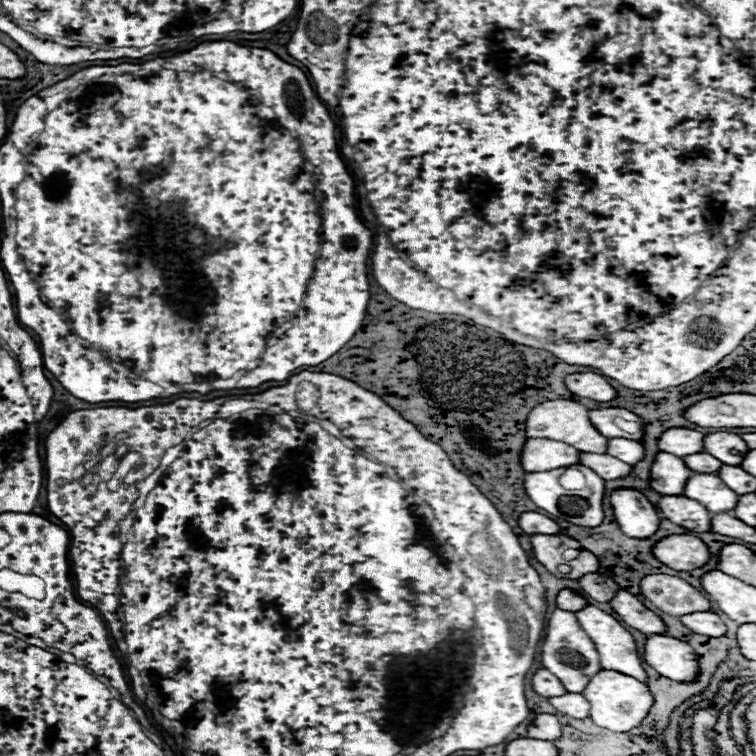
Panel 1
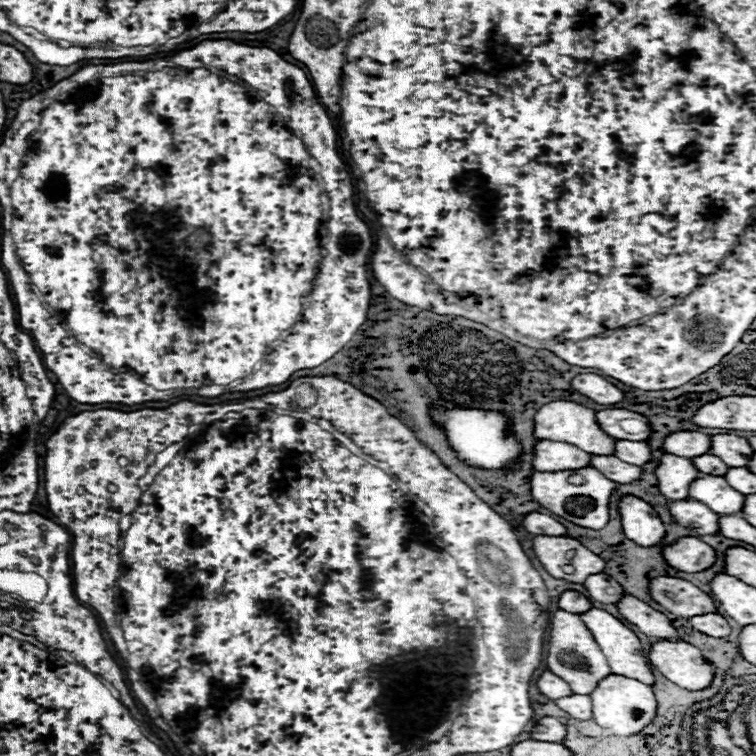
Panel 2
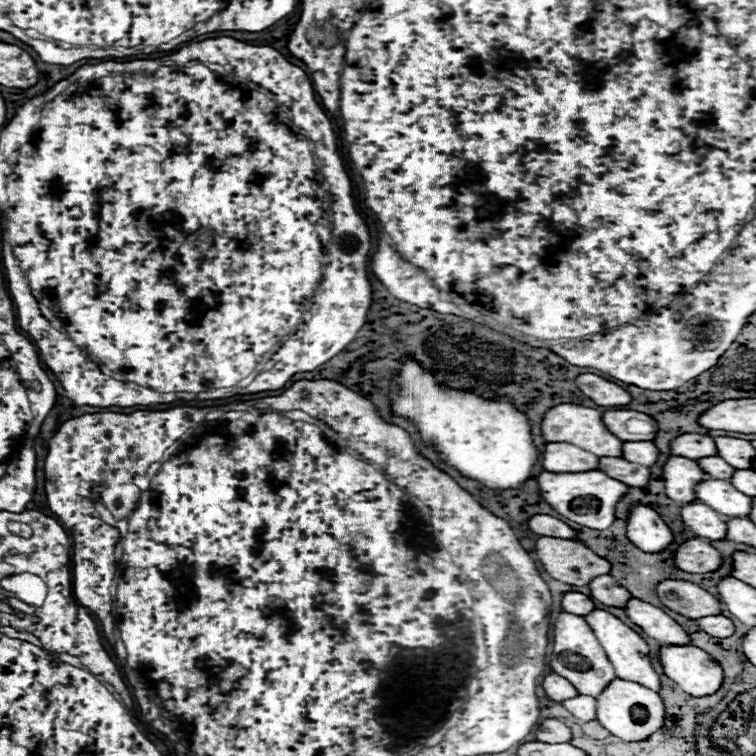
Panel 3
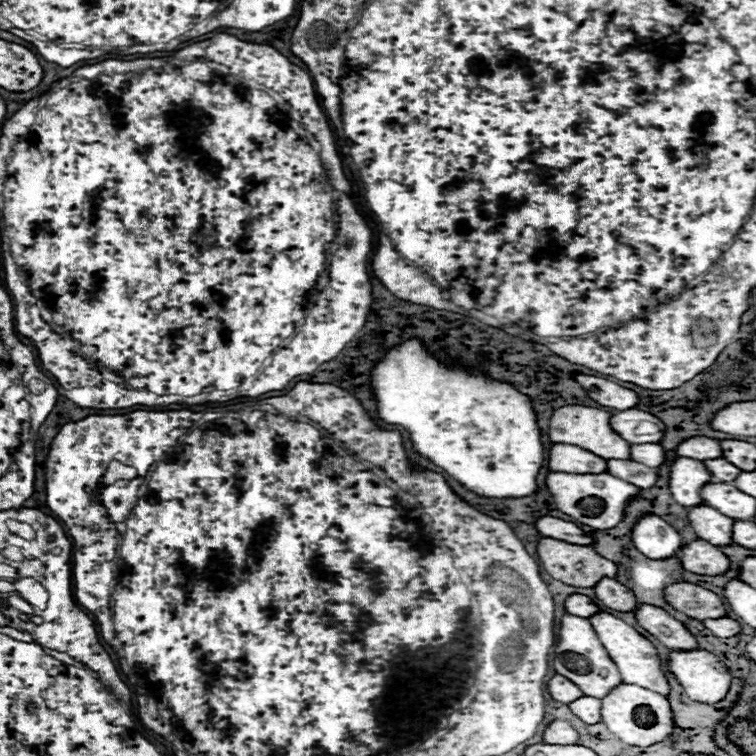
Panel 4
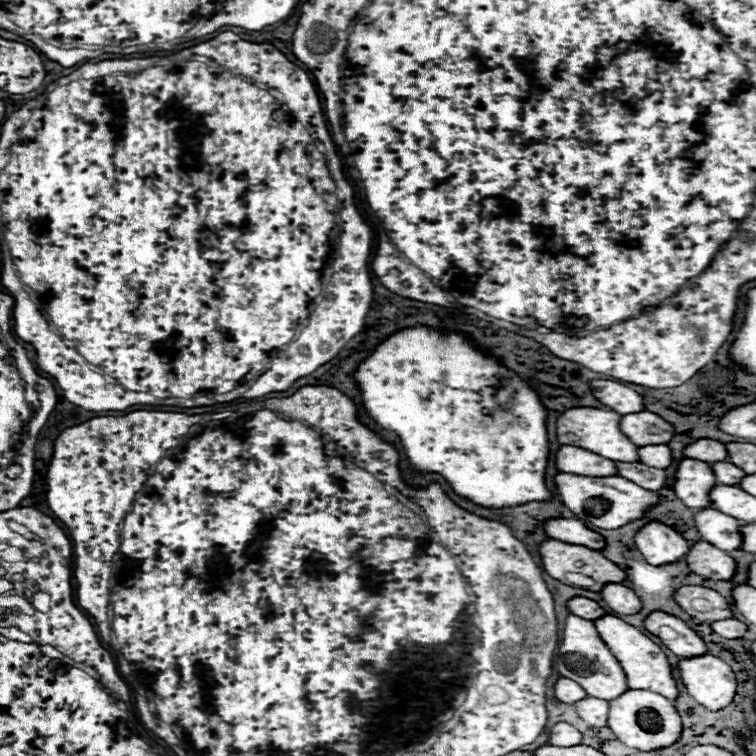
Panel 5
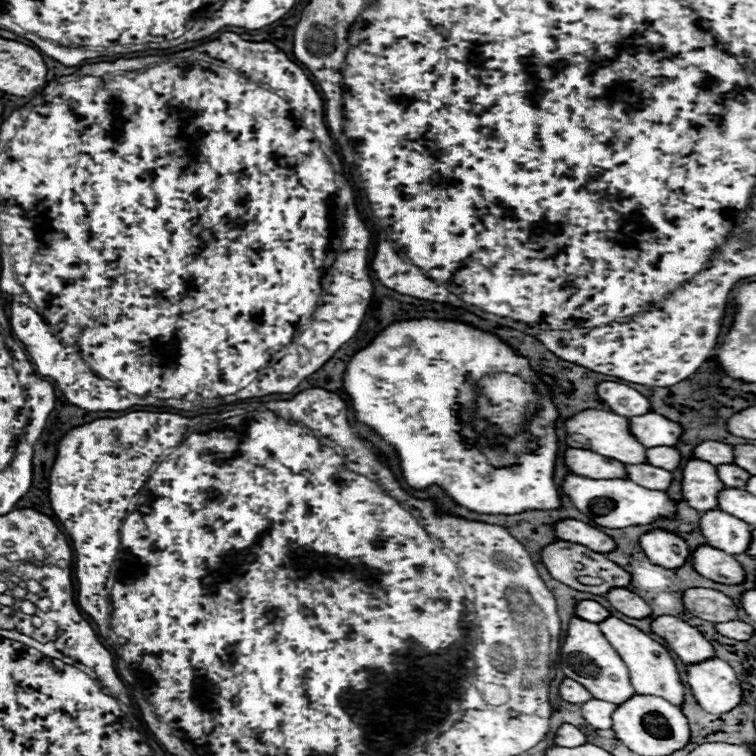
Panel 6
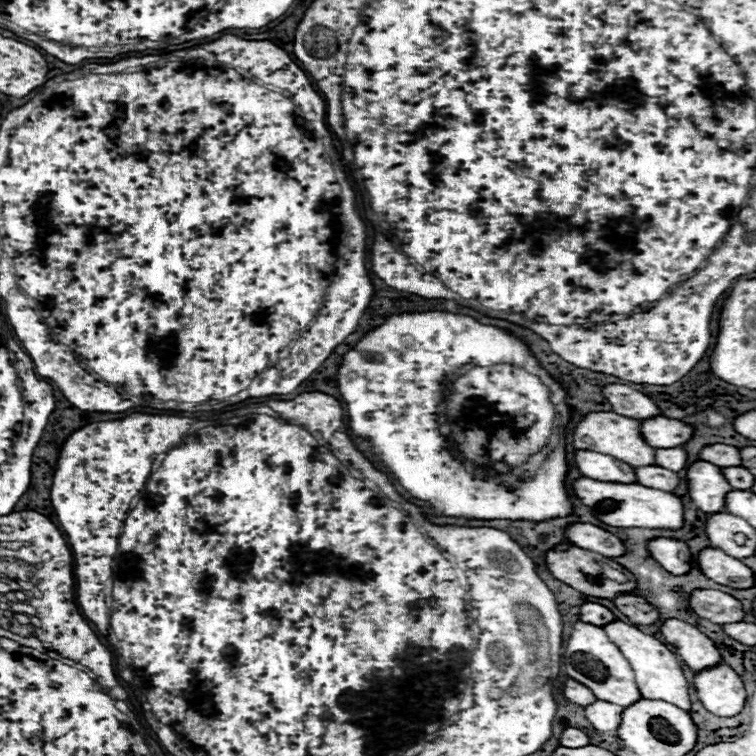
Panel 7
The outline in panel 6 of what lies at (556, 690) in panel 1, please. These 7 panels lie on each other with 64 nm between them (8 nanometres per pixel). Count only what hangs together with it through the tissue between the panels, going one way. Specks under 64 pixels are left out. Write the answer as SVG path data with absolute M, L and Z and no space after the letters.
M566 678L562 680L560 684L560 696L566 700L566 702L572 702L572 704L582 704L582 702L588 702L592 698L592 694L578 682Z

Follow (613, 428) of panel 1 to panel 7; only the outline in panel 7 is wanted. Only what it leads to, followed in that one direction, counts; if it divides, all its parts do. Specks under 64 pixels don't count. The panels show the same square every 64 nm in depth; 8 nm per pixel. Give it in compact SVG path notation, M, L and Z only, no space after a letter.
M666 416L652 418L650 422L642 422L642 436L654 448L678 448L686 444L694 434L690 424L670 420Z

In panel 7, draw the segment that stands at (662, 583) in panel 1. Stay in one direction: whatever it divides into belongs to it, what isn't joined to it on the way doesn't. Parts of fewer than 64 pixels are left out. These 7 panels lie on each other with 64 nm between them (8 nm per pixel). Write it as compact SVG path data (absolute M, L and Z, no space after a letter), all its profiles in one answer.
M694 590L690 604L700 618L718 624L742 622L746 616L746 612L742 610L742 602L720 590Z

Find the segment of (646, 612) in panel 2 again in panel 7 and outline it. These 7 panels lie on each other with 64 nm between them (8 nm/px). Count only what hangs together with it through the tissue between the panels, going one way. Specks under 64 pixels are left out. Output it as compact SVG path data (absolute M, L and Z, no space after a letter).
M664 620L660 626L662 636L666 642L674 648L674 652L686 662L688 668L694 672L702 672L706 668L722 664L722 656L716 648L716 644L702 634L700 630L694 630L696 626L682 622L682 620Z

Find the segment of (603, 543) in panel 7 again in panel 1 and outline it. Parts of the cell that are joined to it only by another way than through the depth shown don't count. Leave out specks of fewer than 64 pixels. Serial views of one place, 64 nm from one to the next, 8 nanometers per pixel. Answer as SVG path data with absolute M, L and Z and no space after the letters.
M524 512L520 516L518 524L526 534L558 534L560 532L560 528L554 520L550 520L544 514L538 514L538 512Z

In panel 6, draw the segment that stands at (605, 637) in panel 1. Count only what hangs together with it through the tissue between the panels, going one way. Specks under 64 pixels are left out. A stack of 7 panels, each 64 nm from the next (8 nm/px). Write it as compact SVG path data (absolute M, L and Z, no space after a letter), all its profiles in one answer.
M610 616L606 622L598 624L602 634L608 638L608 642L614 646L614 650L618 650L620 658L626 662L628 670L630 670L630 678L632 678L632 686L638 694L650 694L650 696L660 696L676 706L682 706L684 702L684 684L680 680L678 668L670 656L670 652L654 642L650 636L646 636L644 632L640 632L638 628L622 622L620 618Z

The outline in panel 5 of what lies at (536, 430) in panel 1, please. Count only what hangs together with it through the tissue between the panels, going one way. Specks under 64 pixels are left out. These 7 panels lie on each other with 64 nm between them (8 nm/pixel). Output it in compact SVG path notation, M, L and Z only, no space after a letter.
M572 408L558 416L556 420L556 434L560 444L578 446L610 458L614 462L638 462L638 446L624 436L620 430L620 416L612 410L598 410L598 408Z

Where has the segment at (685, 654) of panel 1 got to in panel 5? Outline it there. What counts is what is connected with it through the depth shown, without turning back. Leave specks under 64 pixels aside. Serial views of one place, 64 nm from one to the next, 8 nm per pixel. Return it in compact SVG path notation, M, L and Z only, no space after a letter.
M704 654L702 658L680 660L678 668L688 694L706 710L718 712L732 704L736 696L736 676L726 662Z

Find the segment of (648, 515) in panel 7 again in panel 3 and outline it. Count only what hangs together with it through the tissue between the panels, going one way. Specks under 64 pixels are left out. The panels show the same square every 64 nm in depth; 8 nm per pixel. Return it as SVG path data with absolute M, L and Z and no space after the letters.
M600 470L590 472L542 472L538 478L542 498L562 516L594 528L594 530L606 530L616 522L616 504L620 498L628 492L630 486L624 482L618 482L614 478L608 478Z

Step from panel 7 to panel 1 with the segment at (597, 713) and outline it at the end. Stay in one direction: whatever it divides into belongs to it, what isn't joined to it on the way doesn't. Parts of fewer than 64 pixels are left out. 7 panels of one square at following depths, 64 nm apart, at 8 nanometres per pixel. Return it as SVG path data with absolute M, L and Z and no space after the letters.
M564 694L564 696L556 696L556 698L550 698L550 704L560 712L560 714L566 714L570 718L588 718L590 714L590 702L582 696L582 694Z

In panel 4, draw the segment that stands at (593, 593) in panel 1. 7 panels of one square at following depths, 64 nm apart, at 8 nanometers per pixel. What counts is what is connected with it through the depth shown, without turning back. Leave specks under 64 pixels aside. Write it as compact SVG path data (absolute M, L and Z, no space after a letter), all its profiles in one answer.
M604 578L596 588L596 596L598 600L618 612L634 612L636 610L636 596L618 580L614 578Z

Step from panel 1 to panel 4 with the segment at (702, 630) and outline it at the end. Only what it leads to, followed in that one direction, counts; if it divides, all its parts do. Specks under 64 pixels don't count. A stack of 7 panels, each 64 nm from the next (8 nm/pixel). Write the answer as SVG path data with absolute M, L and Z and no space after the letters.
M718 618L718 620L706 620L704 626L718 638L732 638L742 632L742 626L732 618Z

